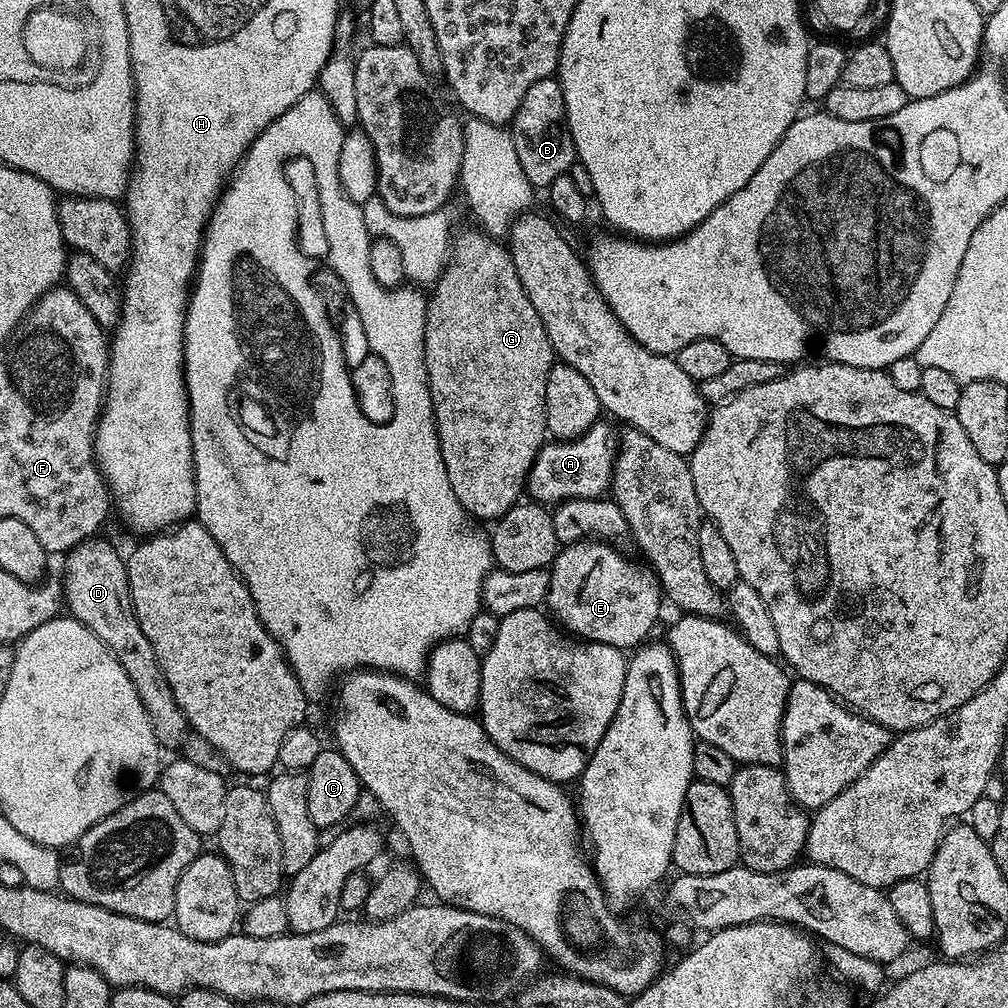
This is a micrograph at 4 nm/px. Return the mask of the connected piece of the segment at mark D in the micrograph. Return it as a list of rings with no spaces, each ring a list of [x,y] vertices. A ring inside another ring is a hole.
[[[100,539],[84,540],[67,553],[65,560],[68,561],[64,564],[62,575],[62,596],[67,611],[82,621],[112,651],[114,658],[118,658],[122,670],[126,670],[130,682],[134,682],[134,690],[138,690],[142,706],[146,706],[146,714],[150,714],[150,726],[161,749],[183,749],[190,737],[188,719],[174,698],[174,690],[170,690],[170,682],[166,682],[166,674],[162,674],[162,666],[158,666],[154,646],[146,634],[142,634],[138,614],[134,614],[125,557],[116,553],[114,545]]]

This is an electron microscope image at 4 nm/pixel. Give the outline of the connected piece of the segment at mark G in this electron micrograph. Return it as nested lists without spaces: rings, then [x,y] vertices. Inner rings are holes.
[[[483,230],[475,231],[464,232],[457,240],[455,237],[450,248],[448,263],[444,266],[444,273],[436,279],[435,284],[431,287],[430,295],[427,297],[428,309],[424,319],[424,361],[430,386],[430,398],[436,411],[436,433],[440,439],[442,462],[446,462],[446,474],[450,474],[450,486],[454,486],[454,498],[458,498],[458,502],[464,507],[469,517],[475,518],[477,521],[495,522],[525,495],[528,475],[532,469],[534,458],[546,443],[544,427],[546,422],[544,413],[546,410],[546,378],[550,378],[554,353],[550,338],[546,334],[546,326],[542,326],[542,318],[538,318],[538,310],[534,310],[534,306],[530,306],[530,298],[526,298],[526,290],[522,290],[518,270],[514,270],[514,262],[507,247],[497,237],[490,236]]]

